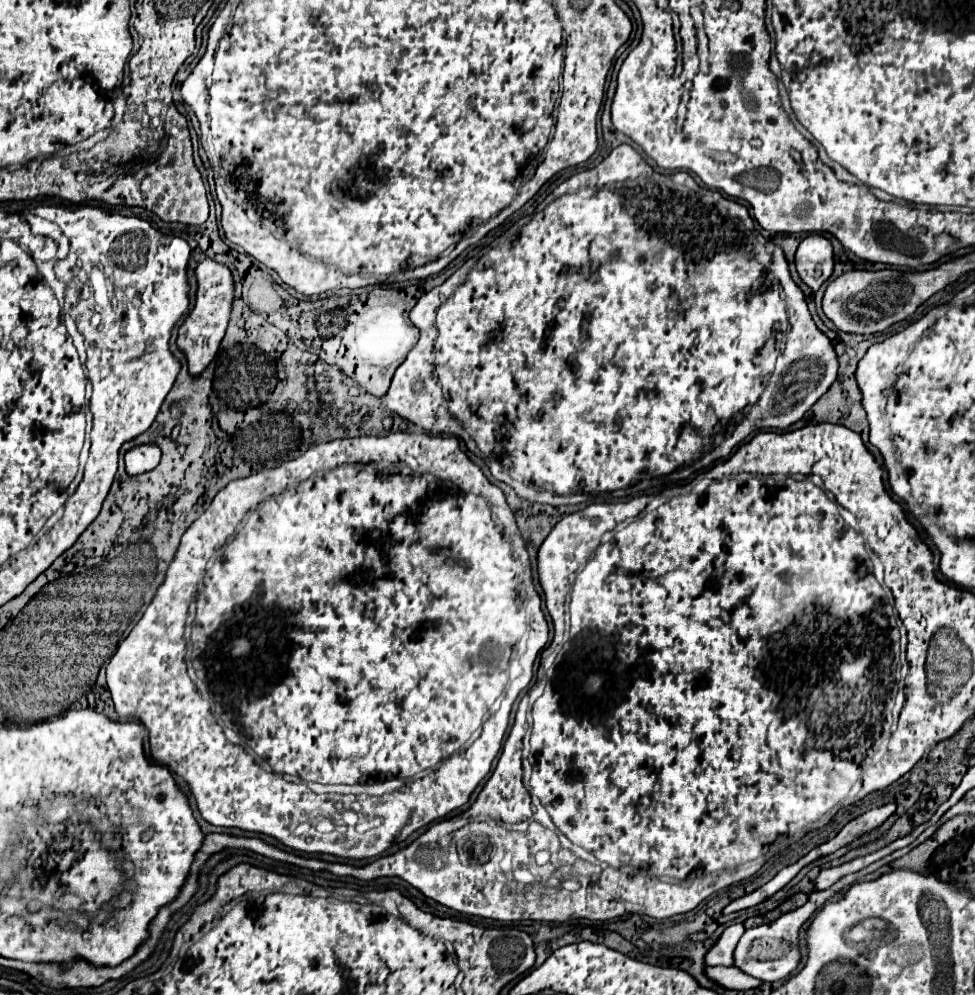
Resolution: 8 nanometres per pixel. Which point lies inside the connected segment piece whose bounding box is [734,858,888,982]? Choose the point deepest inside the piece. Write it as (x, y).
(769, 953)

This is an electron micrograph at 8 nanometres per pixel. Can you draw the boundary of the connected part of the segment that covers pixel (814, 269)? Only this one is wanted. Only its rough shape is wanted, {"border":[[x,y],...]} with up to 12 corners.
{"border":[[810,234],[796,250],[796,270],[816,292],[834,266],[832,244]]}

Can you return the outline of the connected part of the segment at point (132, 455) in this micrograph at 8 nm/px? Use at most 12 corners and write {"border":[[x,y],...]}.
{"border":[[138,446],[126,454],[128,476],[150,472],[160,462],[160,448]]}

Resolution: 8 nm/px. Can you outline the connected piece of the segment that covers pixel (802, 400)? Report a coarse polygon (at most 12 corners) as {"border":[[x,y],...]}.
{"border":[[620,144],[382,398],[552,504],[836,380],[748,210]]}

